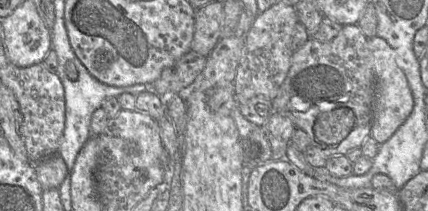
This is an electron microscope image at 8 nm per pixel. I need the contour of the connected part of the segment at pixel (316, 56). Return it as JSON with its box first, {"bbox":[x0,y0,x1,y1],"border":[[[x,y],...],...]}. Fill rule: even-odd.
{"bbox":[272,24,376,157],"border":[[[357,24],[343,25],[339,34],[331,41],[316,39],[308,41],[291,58],[291,65],[277,96],[272,99],[274,113],[289,118],[297,129],[306,132],[310,146],[322,150],[325,157],[346,155],[354,148],[360,148],[368,136],[374,115],[376,77],[373,69],[373,55],[368,48],[368,38]],[[339,107],[350,108],[355,124],[348,136],[338,145],[327,145],[319,141],[314,132],[317,117]]]}

